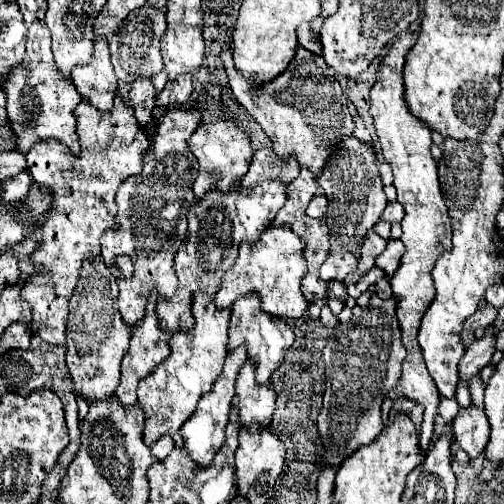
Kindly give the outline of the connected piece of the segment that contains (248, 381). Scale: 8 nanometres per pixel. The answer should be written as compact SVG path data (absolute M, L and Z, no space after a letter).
M251 358L239 370L235 392L237 394L233 404L239 408L241 426L247 426L249 430L259 430L261 426L265 426L265 422L271 422L277 394L271 382L261 386L255 380L255 362Z

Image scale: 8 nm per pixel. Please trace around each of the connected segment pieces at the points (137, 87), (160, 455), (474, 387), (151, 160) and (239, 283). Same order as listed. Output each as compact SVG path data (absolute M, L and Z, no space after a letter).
M139 76L139 78L131 84L131 92L129 92L133 112L135 112L137 116L153 116L155 94L157 94L157 90L155 90L155 86L151 84L151 78Z
M167 434L167 436L161 436L153 446L151 446L151 454L153 454L153 458L157 458L157 460L163 460L165 456L169 456L169 452L173 450L173 438Z
M479 374L469 382L469 390L471 390L471 402L475 406L483 408L483 390L485 390L485 384L483 384L483 380L481 380Z
M177 106L177 108L169 108L155 124L155 148L151 152L147 152L143 156L143 172L137 176L131 176L117 192L117 222L121 222L121 228L115 232L105 232L101 236L101 256L107 264L113 262L115 254L127 254L133 260L135 272L131 278L123 278L117 280L119 282L119 310L121 316L125 318L125 322L129 324L137 324L141 320L141 316L145 314L145 304L151 296L153 290L159 290L159 296L163 294L173 294L173 290L177 288L177 276L173 270L173 258L181 246L181 242L187 236L187 212L189 206L195 202L195 194L193 194L193 182L197 178L197 158L189 152L187 146L187 138L199 128L201 124L201 110L199 108L191 108L191 106Z
M271 226L261 234L257 242L241 242L235 264L225 272L219 292L215 294L217 308L229 308L237 298L247 294L259 294L263 310L283 320L301 318L307 312L309 302L303 298L299 284L307 274L307 262L303 256L305 242L289 226Z

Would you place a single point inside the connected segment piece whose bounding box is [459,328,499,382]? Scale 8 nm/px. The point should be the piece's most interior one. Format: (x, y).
(479, 353)

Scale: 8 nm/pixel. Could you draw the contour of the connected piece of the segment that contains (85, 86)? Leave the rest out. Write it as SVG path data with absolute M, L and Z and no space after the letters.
M105 38L93 46L93 58L87 64L77 64L71 74L77 92L89 98L99 110L111 110L117 90L117 76L109 60L109 44Z

